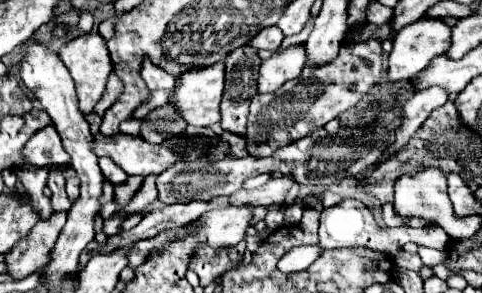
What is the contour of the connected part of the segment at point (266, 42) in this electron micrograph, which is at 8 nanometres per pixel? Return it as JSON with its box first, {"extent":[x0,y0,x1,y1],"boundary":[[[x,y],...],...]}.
{"extent":[251,26,283,52],"boundary":[[[269,26],[267,30],[259,30],[259,34],[255,34],[255,38],[251,38],[251,46],[253,48],[263,48],[269,52],[277,52],[281,46],[283,34],[279,32],[279,28]]]}

